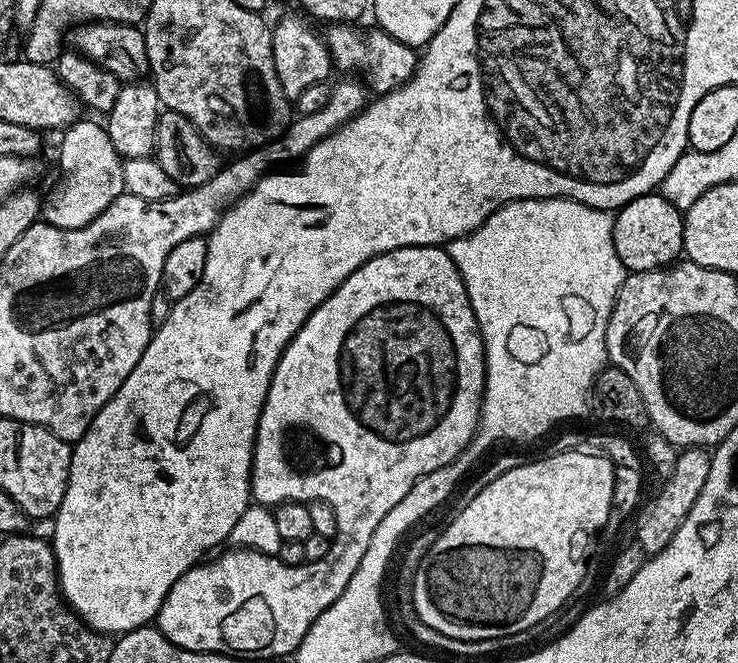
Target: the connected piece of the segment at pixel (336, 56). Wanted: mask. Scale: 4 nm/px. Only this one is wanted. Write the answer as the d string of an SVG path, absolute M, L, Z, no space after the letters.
M336 22L329 27L332 28L329 32L323 33L324 40L328 43L328 52L332 55L333 65L339 71L341 68L344 74L355 74L371 91L373 88L373 93L376 94L400 88L416 73L417 49L398 42L394 37L379 30L363 32L356 27L360 26L353 26L348 22Z

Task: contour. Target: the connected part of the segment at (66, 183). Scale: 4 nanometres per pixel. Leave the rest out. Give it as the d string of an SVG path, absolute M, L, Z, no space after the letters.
M87 118L76 120L63 131L58 162L62 172L58 182L41 199L41 219L62 229L80 229L88 225L110 202L125 193L123 159L114 150L107 129Z

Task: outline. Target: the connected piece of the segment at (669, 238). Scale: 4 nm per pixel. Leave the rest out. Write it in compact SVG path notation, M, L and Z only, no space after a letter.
M663 194L634 198L615 213L612 222L614 250L629 273L653 272L681 259L684 250L684 218L681 209Z

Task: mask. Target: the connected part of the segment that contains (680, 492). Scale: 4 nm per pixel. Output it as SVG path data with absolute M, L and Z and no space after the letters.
M686 448L677 455L674 470L663 481L664 489L657 494L656 501L653 504L645 503L635 517L637 520L634 540L644 553L655 554L662 551L670 538L678 534L678 526L682 526L686 514L690 514L690 506L698 502L698 494L702 494L702 486L706 486L711 461L711 455L702 448Z

